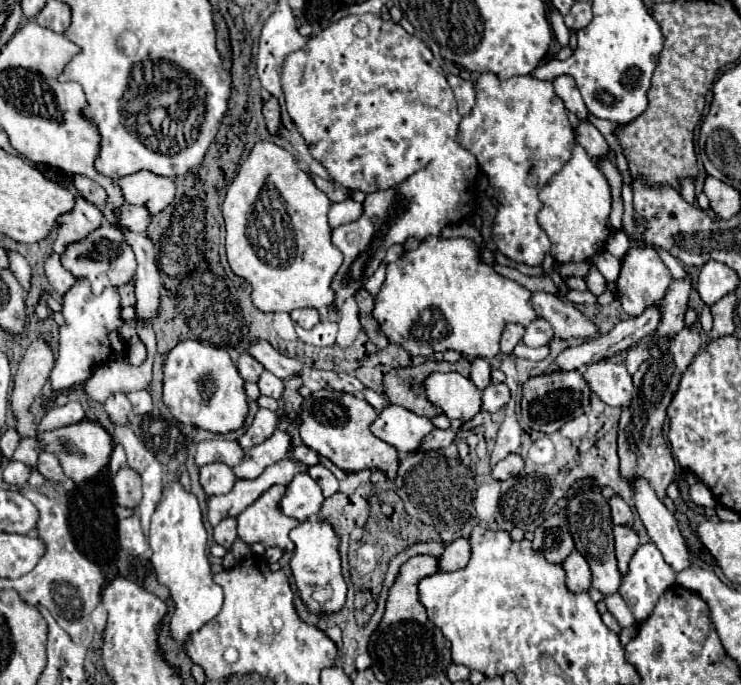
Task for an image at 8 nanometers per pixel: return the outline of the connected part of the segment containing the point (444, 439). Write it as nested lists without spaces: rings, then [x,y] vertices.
[[[433,429],[419,445],[419,451],[431,451],[431,449],[441,449],[441,447],[447,447],[451,445],[455,437],[455,431],[453,429],[447,429],[447,431],[441,431],[441,429]]]

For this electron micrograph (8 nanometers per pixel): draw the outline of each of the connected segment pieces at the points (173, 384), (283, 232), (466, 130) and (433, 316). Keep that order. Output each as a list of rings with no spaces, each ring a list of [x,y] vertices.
[[[185,339],[169,351],[163,373],[163,403],[177,421],[191,423],[213,433],[229,433],[243,425],[247,415],[247,395],[243,379],[225,349]]]
[[[259,141],[249,157],[239,167],[237,177],[227,189],[223,201],[225,217],[225,253],[231,271],[251,285],[251,301],[265,313],[291,313],[295,309],[323,309],[335,299],[331,289],[333,277],[343,263],[343,255],[331,243],[331,227],[327,223],[327,209],[331,201],[319,191],[309,175],[297,167],[291,153],[269,141]]]
[[[483,73],[475,83],[475,91],[477,91],[477,101],[471,113],[465,115],[459,125],[459,139],[463,147],[477,157],[479,167],[489,177],[489,183],[495,189],[495,199],[499,201],[497,217],[493,221],[493,241],[507,259],[531,267],[541,265],[545,253],[551,249],[551,241],[537,221],[537,213],[541,205],[539,193],[553,179],[553,175],[561,171],[563,165],[571,159],[575,135],[567,119],[567,109],[563,101],[553,93],[551,81],[539,81],[533,75],[501,79],[495,73]]]
[[[440,235],[427,237],[417,249],[403,253],[401,259],[387,265],[387,277],[381,291],[375,295],[373,317],[387,335],[389,343],[401,345],[411,355],[429,357],[447,349],[455,349],[471,359],[491,359],[499,355],[499,339],[505,325],[519,323],[527,327],[539,319],[531,305],[531,291],[511,279],[497,275],[491,265],[483,263],[477,245],[471,239],[443,239]]]

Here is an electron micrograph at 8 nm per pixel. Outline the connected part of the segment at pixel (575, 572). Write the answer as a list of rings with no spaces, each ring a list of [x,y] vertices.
[[[573,551],[565,561],[563,567],[567,571],[567,587],[571,591],[587,591],[591,585],[591,571],[585,557],[579,551]]]

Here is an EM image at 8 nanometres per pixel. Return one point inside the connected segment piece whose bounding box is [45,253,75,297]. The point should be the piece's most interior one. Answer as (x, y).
(61, 281)

